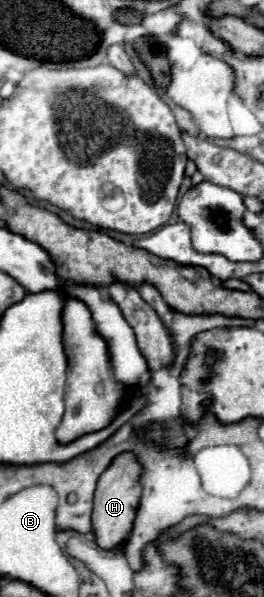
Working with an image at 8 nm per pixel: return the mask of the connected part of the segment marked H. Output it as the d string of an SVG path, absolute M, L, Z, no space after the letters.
M122 452L114 456L110 466L102 472L96 494L94 494L94 512L92 512L92 526L96 534L96 542L100 548L116 548L120 546L128 536L134 526L142 486L140 486L140 474L142 474L142 464L138 462L134 452Z

